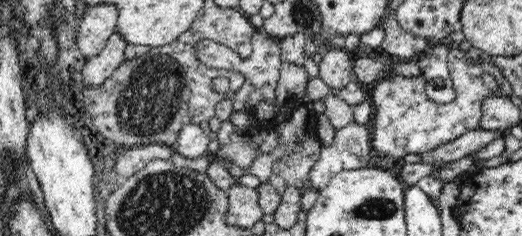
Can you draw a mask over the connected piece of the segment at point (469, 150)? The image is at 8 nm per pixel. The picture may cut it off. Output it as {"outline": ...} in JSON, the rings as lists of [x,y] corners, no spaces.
{"outline":[[[481,128],[468,131],[452,142],[440,145],[427,153],[420,153],[420,163],[456,162],[466,155],[478,152],[493,140],[504,137],[506,134],[504,130],[482,130]]]}

